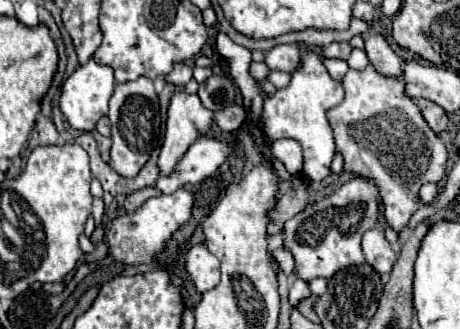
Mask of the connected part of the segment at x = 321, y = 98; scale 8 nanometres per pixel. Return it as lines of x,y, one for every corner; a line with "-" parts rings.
302,53
300,67
292,73
292,81
286,89
278,89
274,97
264,95
264,131
270,139
290,137
300,141
304,151
304,169
302,173
310,181
324,181
330,175
330,165
336,155
334,133
328,125
326,111
336,107
344,99
344,87
334,81
326,67
322,65
322,55

